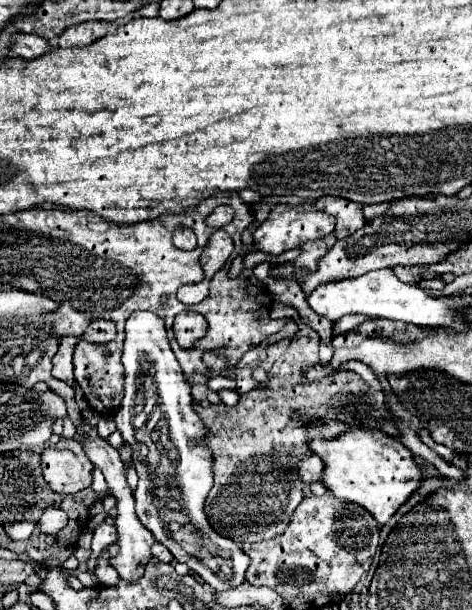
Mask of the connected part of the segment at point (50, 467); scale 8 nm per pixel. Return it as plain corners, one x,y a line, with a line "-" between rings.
75,439
59,441
59,449
43,449
41,469
45,481
57,493
77,493
91,485
93,463

